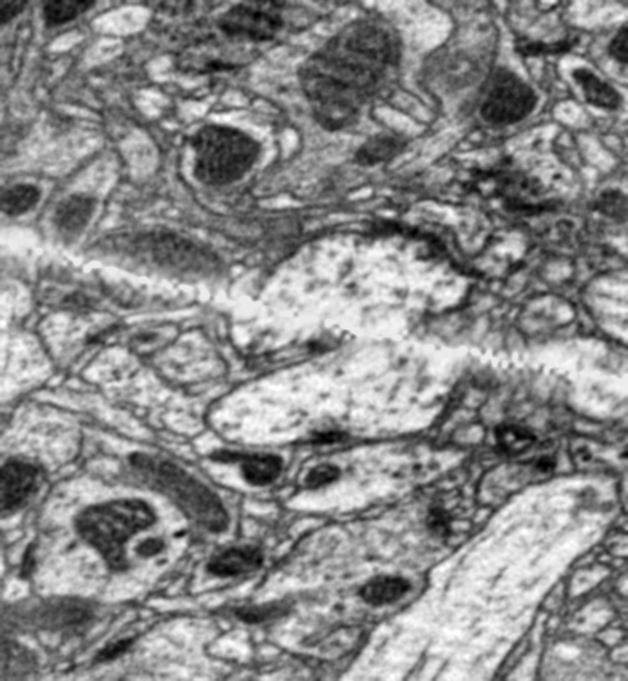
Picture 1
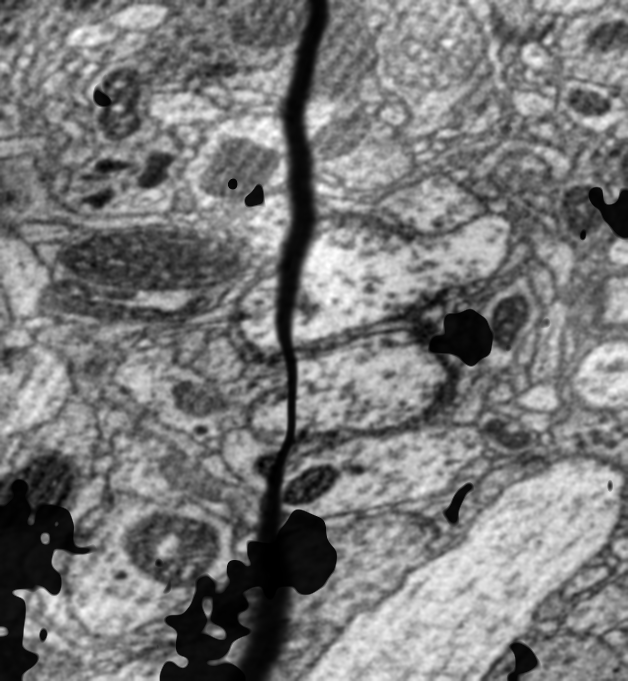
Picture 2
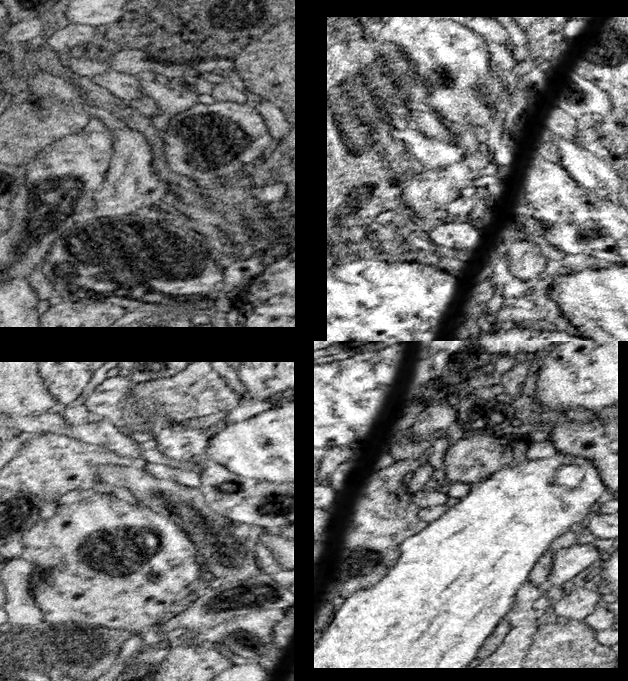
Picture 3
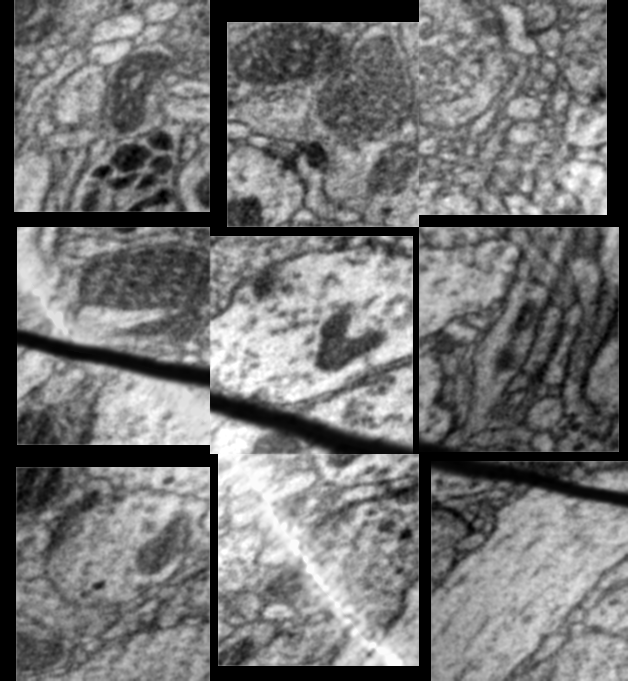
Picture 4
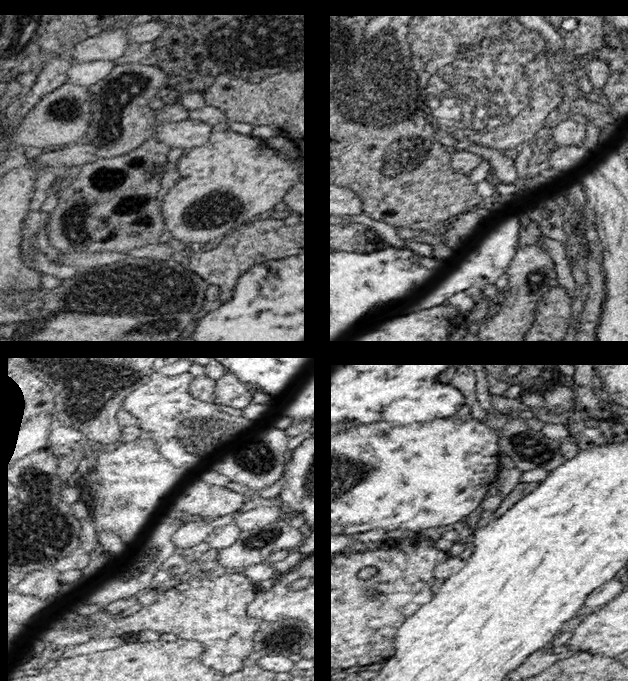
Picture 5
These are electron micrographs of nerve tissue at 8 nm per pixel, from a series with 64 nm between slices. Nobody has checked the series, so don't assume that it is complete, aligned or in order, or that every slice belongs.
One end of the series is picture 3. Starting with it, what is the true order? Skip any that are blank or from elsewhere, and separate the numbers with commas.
3, 1, 2, 4, 5

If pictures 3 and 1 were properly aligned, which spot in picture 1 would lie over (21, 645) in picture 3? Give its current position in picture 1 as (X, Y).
(15, 615)

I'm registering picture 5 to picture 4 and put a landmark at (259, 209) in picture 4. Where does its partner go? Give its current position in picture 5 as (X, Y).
(239, 194)

